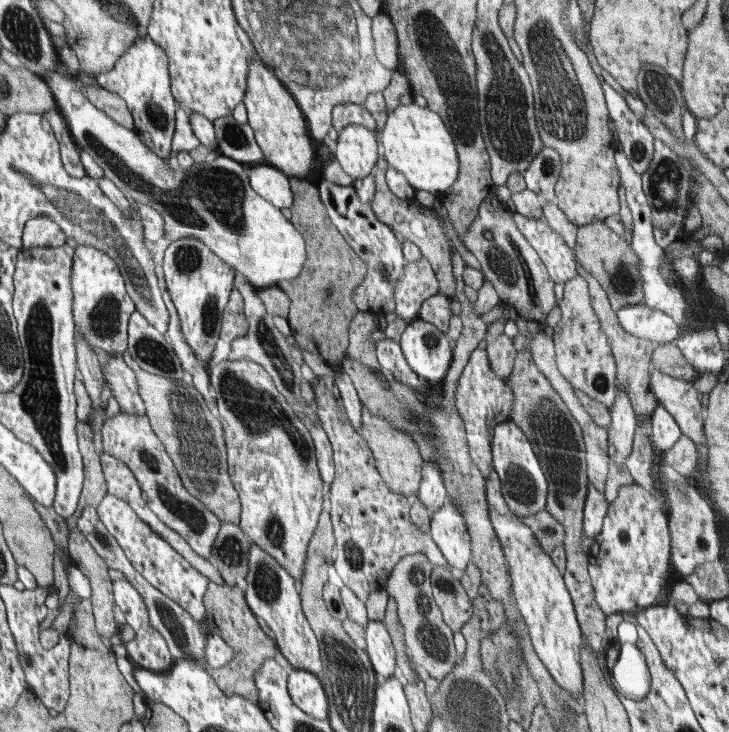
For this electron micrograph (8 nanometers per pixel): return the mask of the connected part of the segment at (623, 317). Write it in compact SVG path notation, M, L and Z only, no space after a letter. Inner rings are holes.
M644 303L621 308L617 317L626 332L658 345L674 343L681 332L669 315Z

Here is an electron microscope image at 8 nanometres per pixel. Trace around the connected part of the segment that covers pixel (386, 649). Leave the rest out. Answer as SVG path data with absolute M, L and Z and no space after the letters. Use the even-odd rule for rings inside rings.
M370 620L366 624L365 632L367 653L371 656L376 676L382 684L393 676L397 666L395 646L383 621Z

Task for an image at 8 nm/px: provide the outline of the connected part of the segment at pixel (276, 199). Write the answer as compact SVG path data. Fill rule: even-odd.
M271 165L252 167L251 187L276 208L290 208L294 202L290 178Z

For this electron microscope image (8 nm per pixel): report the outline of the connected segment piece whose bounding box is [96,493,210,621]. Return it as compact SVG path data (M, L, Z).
M107 493L96 509L100 520L118 541L132 566L164 596L176 602L186 613L190 613L195 621L205 620L208 610L204 607L203 596L206 595L209 578L198 572L190 561L176 552L176 549L156 533L127 501Z

